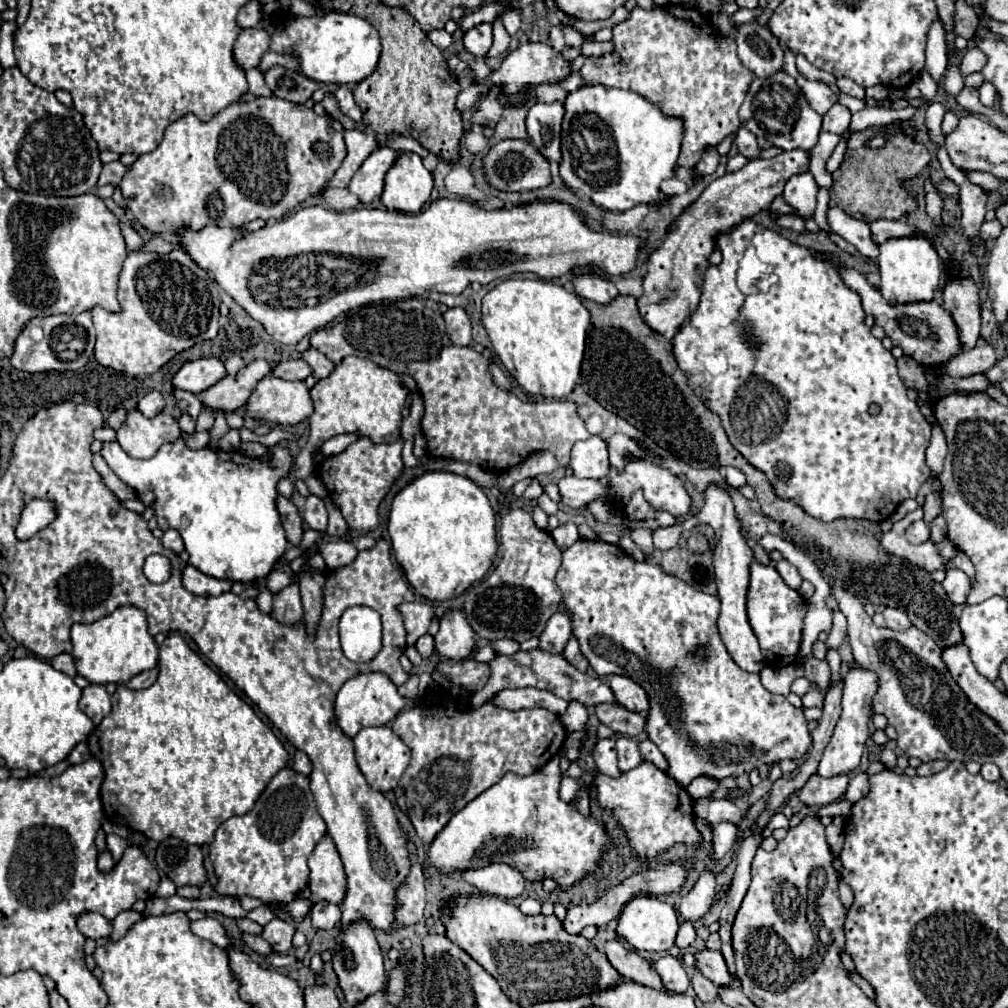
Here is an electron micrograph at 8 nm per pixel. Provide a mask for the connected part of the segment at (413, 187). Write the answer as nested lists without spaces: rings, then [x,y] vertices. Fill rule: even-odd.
[[[404,152],[386,174],[382,204],[388,210],[416,214],[430,200],[432,188],[434,180],[422,166],[422,158],[418,154]]]

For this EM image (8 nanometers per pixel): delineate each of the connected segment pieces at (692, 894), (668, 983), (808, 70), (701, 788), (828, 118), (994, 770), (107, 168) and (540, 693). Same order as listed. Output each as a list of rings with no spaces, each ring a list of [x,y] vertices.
[[[708,870],[702,872],[700,880],[696,882],[696,886],[682,898],[680,904],[680,916],[684,920],[698,920],[702,918],[712,904],[712,898],[716,894],[716,882],[714,882],[714,874],[710,874]]]
[[[668,954],[668,956],[662,956],[660,960],[652,960],[650,964],[658,972],[658,976],[662,978],[668,992],[682,994],[682,992],[688,990],[690,978],[688,978],[688,974],[684,970],[684,964],[678,958]]]
[[[796,54],[796,68],[798,68],[798,72],[800,72],[802,76],[806,76],[808,80],[820,80],[820,82],[826,82],[826,84],[834,84],[834,82],[836,82],[836,78],[834,78],[832,74],[828,74],[828,72],[824,72],[824,70],[816,68],[814,64],[810,64],[810,62],[804,58],[804,54]]]
[[[702,776],[702,778],[692,780],[692,784],[690,784],[686,790],[688,790],[688,794],[690,794],[694,800],[698,800],[698,798],[706,798],[706,796],[710,796],[716,788],[718,788],[718,780]]]
[[[834,104],[826,114],[824,114],[824,120],[822,120],[822,130],[824,132],[832,132],[832,134],[842,134],[846,128],[850,126],[850,110],[840,106],[840,104]]]
[[[990,762],[982,764],[982,770],[980,770],[980,774],[982,774],[984,779],[991,782],[996,782],[1001,778],[997,765]]]
[[[110,162],[110,164],[104,164],[102,174],[100,174],[100,178],[98,178],[98,186],[106,186],[106,184],[116,184],[116,186],[118,186],[128,170],[130,170],[130,168],[124,166],[122,162]]]
[[[522,688],[522,690],[502,690],[494,694],[494,704],[508,708],[508,710],[520,710],[520,708],[546,708],[554,714],[564,714],[568,708],[568,702],[554,696],[548,690],[540,688]]]

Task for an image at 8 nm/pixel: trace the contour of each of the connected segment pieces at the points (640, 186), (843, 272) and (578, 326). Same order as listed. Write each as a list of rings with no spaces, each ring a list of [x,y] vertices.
[[[600,84],[582,86],[576,92],[570,92],[566,96],[564,108],[566,114],[562,122],[560,176],[570,188],[584,192],[596,206],[610,212],[626,212],[638,202],[658,204],[666,198],[660,192],[660,182],[674,174],[682,140],[680,120],[666,118],[654,104],[630,90],[608,88]]]
[[[818,254],[818,258],[832,262],[840,270],[840,278],[844,280],[844,284],[850,290],[856,290],[860,294],[862,308],[864,308],[866,316],[872,316],[878,326],[886,328],[886,336],[892,338],[894,346],[900,346],[904,350],[904,354],[912,356],[916,362],[920,362],[924,366],[938,366],[938,364],[944,364],[950,356],[962,352],[954,320],[934,300],[930,300],[930,302],[908,302],[908,304],[888,304],[876,286],[872,286],[858,270],[854,270],[852,266],[846,266],[838,256]]]
[[[504,280],[482,300],[482,324],[504,368],[526,394],[566,398],[580,378],[590,314],[582,300],[548,280]]]

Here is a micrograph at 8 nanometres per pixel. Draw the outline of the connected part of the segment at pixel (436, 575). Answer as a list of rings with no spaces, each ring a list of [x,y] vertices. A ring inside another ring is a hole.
[[[424,472],[392,500],[388,534],[412,588],[428,600],[448,600],[480,580],[496,556],[496,518],[478,484],[450,472]]]

